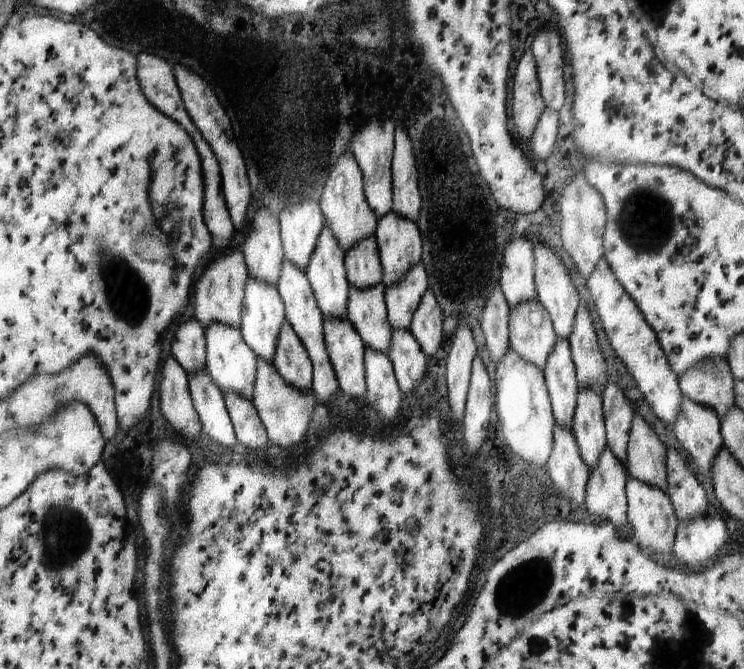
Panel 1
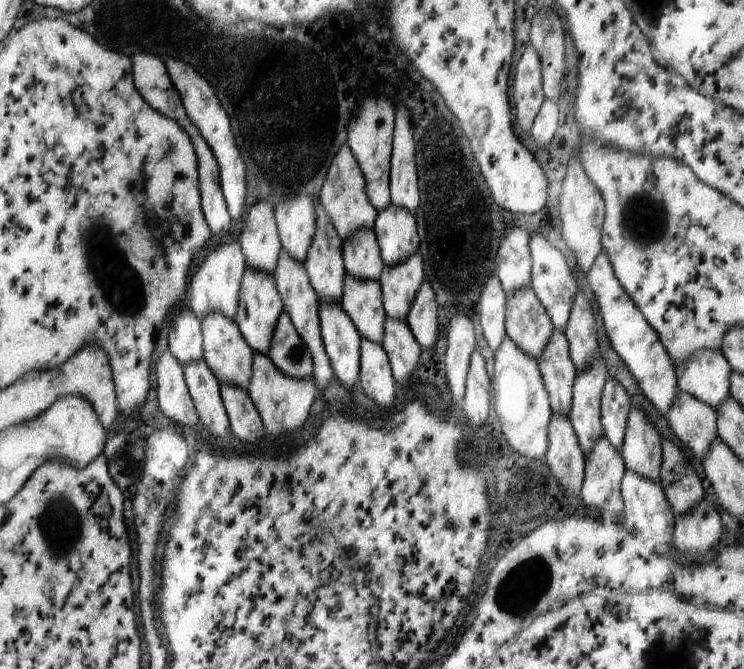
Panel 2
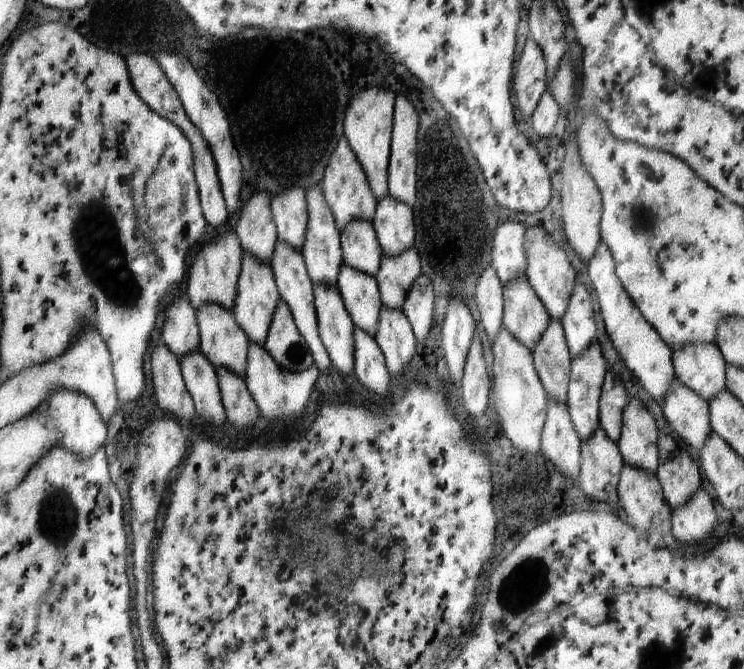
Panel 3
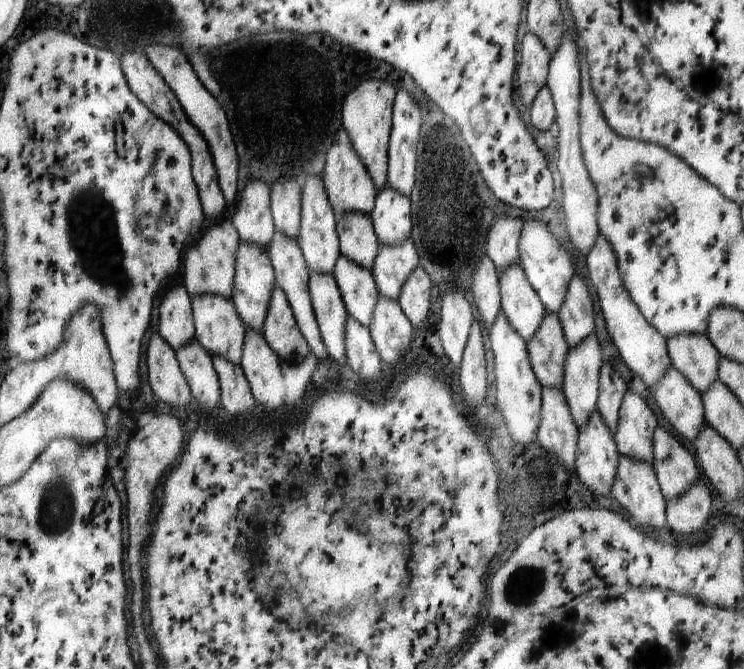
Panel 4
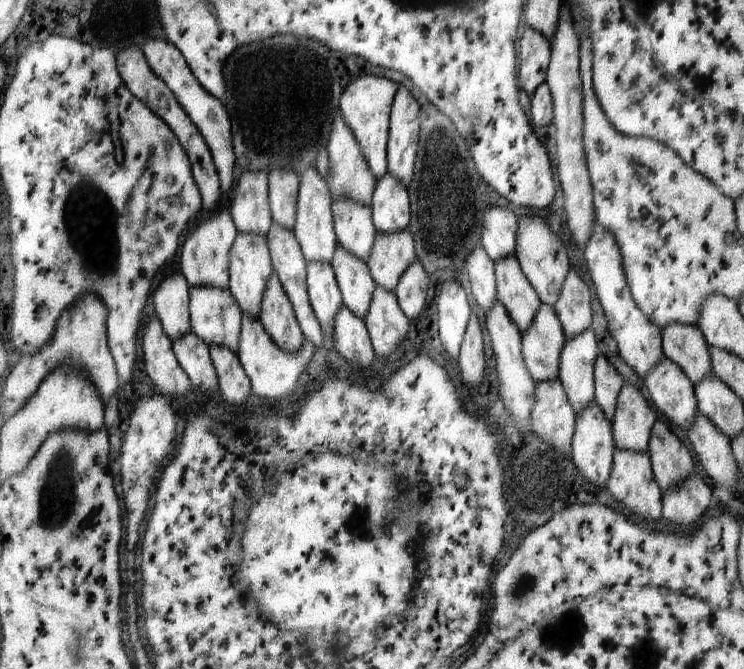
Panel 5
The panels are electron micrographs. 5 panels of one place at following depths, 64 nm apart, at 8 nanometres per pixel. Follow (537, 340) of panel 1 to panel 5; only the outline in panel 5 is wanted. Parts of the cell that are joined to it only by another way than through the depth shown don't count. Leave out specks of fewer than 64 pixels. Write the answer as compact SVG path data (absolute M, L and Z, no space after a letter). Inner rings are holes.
M515 254L493 263L497 300L502 302L512 322L518 326L521 334L524 334L528 328L531 328L541 300L524 276Z

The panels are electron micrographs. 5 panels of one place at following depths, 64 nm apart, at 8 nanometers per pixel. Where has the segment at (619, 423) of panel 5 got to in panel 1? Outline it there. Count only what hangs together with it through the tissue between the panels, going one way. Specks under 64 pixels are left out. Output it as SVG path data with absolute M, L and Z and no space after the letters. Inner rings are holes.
M634 414L628 436L625 469L632 477L666 491L667 448L642 416Z

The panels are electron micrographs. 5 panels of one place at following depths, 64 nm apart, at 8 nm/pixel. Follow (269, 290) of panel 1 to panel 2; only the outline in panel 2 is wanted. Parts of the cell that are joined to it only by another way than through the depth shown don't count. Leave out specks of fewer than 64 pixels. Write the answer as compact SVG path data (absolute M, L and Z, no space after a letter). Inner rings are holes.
M247 267L242 278L238 312L234 320L253 352L262 352L264 356L268 355L270 338L274 336L274 328L276 328L278 316L282 314L282 311L284 311L284 305L276 288L274 276Z

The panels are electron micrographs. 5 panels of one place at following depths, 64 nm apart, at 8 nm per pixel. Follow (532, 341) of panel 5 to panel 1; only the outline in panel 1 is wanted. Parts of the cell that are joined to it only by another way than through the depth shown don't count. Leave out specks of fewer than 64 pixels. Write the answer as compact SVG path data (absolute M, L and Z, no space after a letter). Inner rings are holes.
M556 340L556 346L541 371L544 373L555 422L562 428L571 429L579 382L568 340Z

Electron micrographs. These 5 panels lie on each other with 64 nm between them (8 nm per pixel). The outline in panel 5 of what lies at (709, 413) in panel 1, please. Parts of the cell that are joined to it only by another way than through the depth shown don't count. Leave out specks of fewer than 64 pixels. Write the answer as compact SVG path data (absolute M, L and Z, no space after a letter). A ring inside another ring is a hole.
M664 356L662 362L643 377L652 401L668 418L688 430L699 412L691 380L675 362Z

